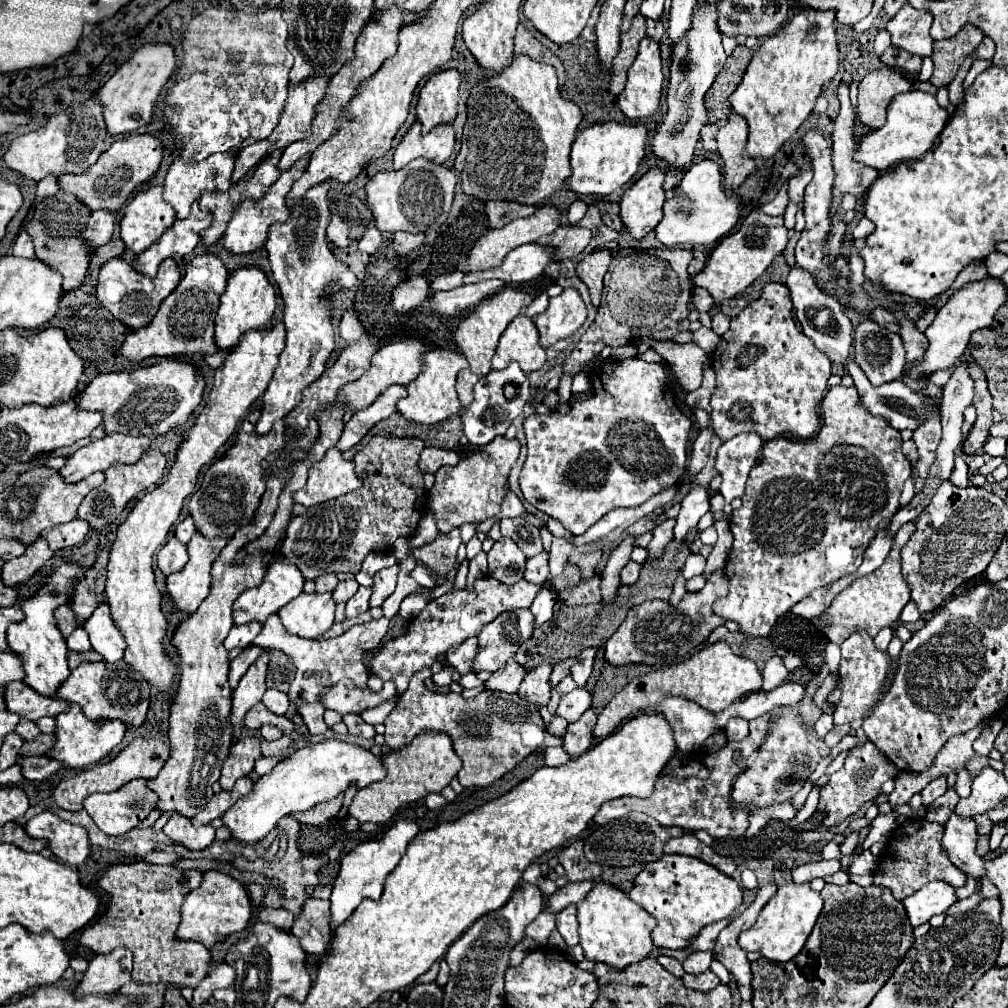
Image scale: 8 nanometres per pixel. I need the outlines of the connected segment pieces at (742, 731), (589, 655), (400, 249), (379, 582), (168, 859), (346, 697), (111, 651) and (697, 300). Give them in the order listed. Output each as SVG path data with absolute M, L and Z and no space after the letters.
M730 718L724 732L728 740L742 740L748 736L748 722L744 718Z
M586 648L582 650L576 658L574 658L574 666L570 670L570 676L574 678L574 682L578 686L584 686L586 680L592 674L592 664L594 664L594 656L596 656L596 648Z
M396 232L394 234L394 250L398 254L408 254L420 244L424 244L424 234L410 234L410 232Z
M398 564L384 568L374 574L374 584L372 584L372 598L370 606L382 606L382 602L394 592L396 588L396 578L398 578Z
M150 852L142 860L150 864L172 864L174 860L178 860L178 856L174 852Z
M338 682L336 686L332 686L330 692L322 696L322 704L324 708L332 708L340 714L348 714L348 712L362 712L396 696L398 690L394 682L386 682L380 692L370 692L368 688L360 690L352 682Z
M104 602L100 604L92 616L88 618L88 622L84 624L84 630L90 636L92 648L104 656L106 662L118 662L124 656L124 648L126 642L120 636L118 628L114 626L112 618L110 618L110 606Z
M694 288L692 302L700 312L710 312L710 308L714 306L714 298L706 288Z

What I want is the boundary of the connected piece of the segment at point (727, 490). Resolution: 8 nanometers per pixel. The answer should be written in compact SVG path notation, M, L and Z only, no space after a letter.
M754 432L738 434L732 440L724 442L716 454L716 470L722 474L722 496L725 499L724 519L732 513L731 502L734 498L742 498L744 484L752 470L752 464L758 462L762 452L762 438Z

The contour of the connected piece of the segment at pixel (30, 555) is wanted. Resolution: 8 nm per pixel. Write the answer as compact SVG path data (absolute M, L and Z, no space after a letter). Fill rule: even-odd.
M38 538L38 542L30 544L28 550L22 556L18 556L18 558L4 564L4 570L2 570L4 584L6 586L16 586L20 582L26 582L50 558L52 558L52 552L46 546L46 538Z

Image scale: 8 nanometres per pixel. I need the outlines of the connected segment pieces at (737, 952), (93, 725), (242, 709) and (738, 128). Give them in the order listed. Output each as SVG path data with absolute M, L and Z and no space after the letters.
M764 884L754 902L748 906L748 910L744 910L742 914L738 914L736 918L732 918L732 922L720 932L716 946L714 946L714 958L720 960L738 980L738 988L740 988L740 996L744 1002L750 1002L750 998L754 996L754 988L752 988L752 970L750 970L750 962L746 958L746 952L738 946L738 934L746 928L750 928L758 914L762 912L762 908L768 904L768 898L774 896L778 890L776 884Z
M72 706L68 712L56 716L56 746L48 752L50 758L66 762L68 768L84 768L90 764L96 764L104 756L110 754L114 746L122 742L126 734L126 724L118 720L108 720L108 722L94 722L82 714L80 706Z
M264 652L258 662L254 662L246 674L240 678L236 690L232 692L232 710L228 716L228 722L232 726L232 740L238 740L242 736L244 716L252 706L262 702L266 688L266 664L268 664L268 652Z
M732 112L728 124L720 128L716 140L718 140L718 154L724 162L724 184L728 188L740 188L740 184L756 170L754 160L742 154L748 140L746 120Z

